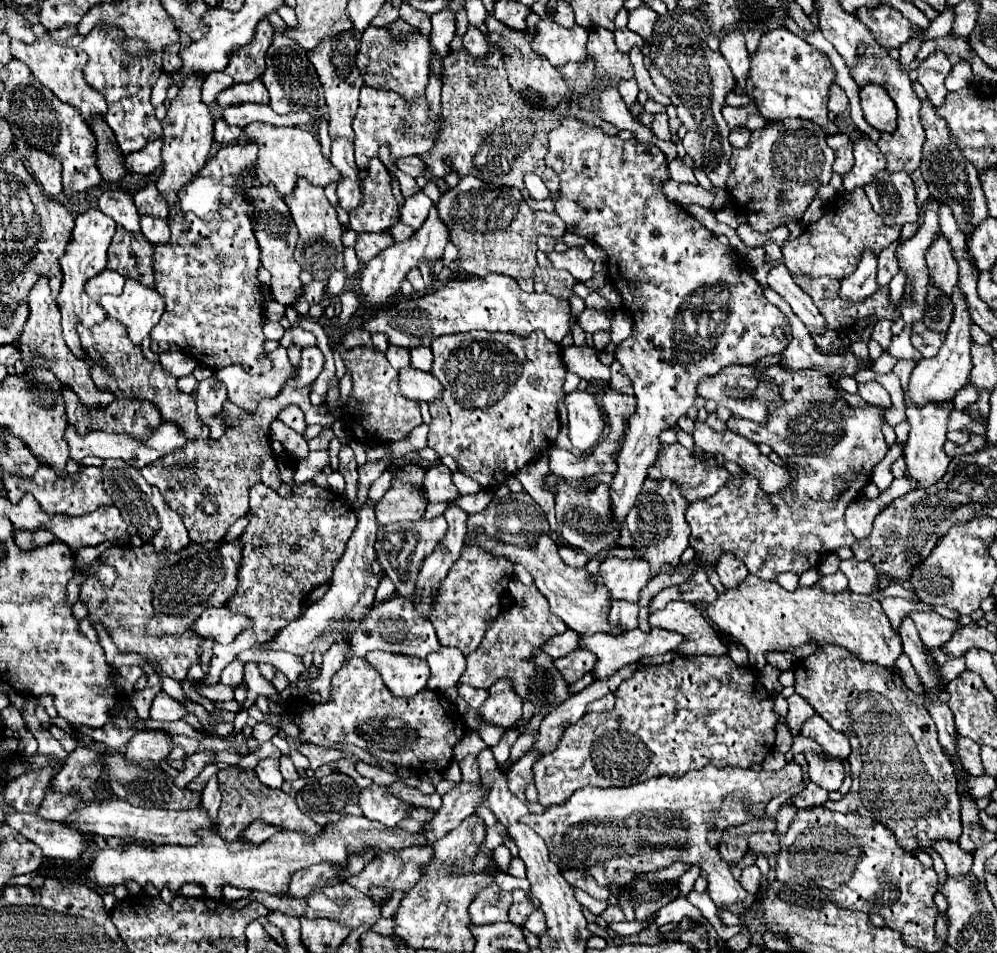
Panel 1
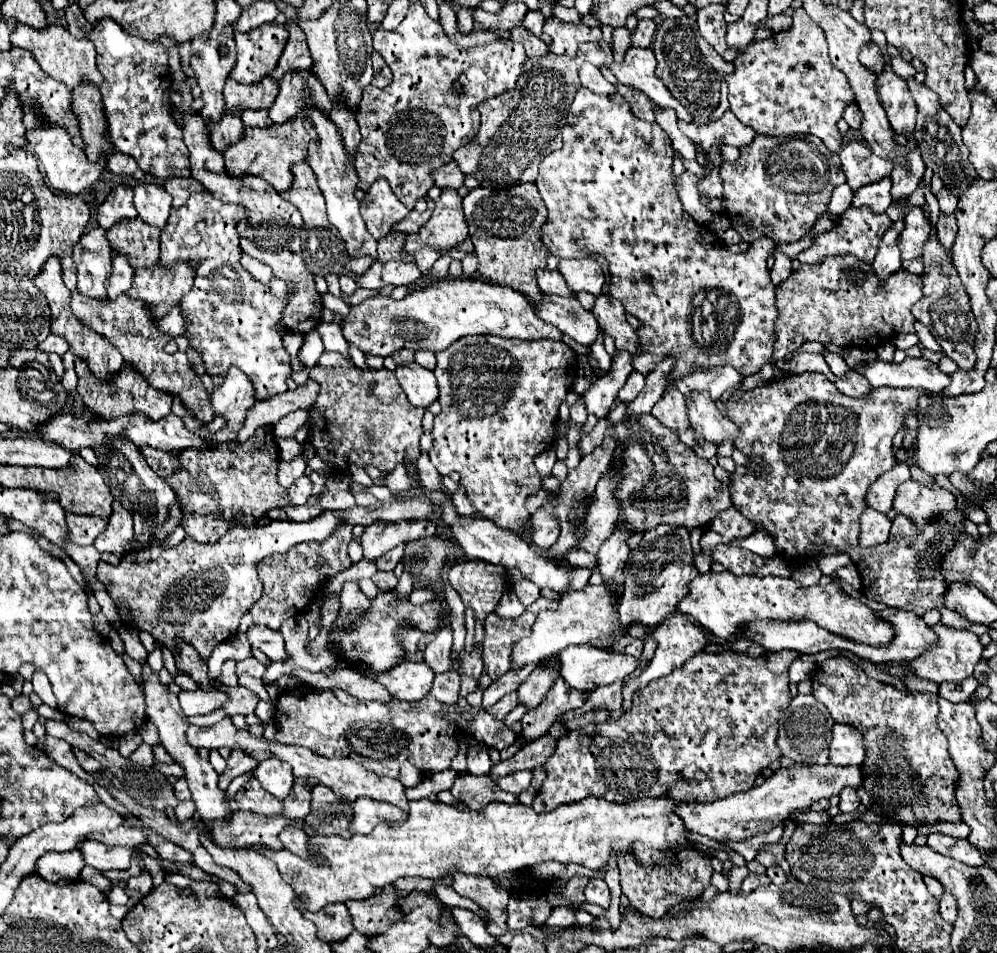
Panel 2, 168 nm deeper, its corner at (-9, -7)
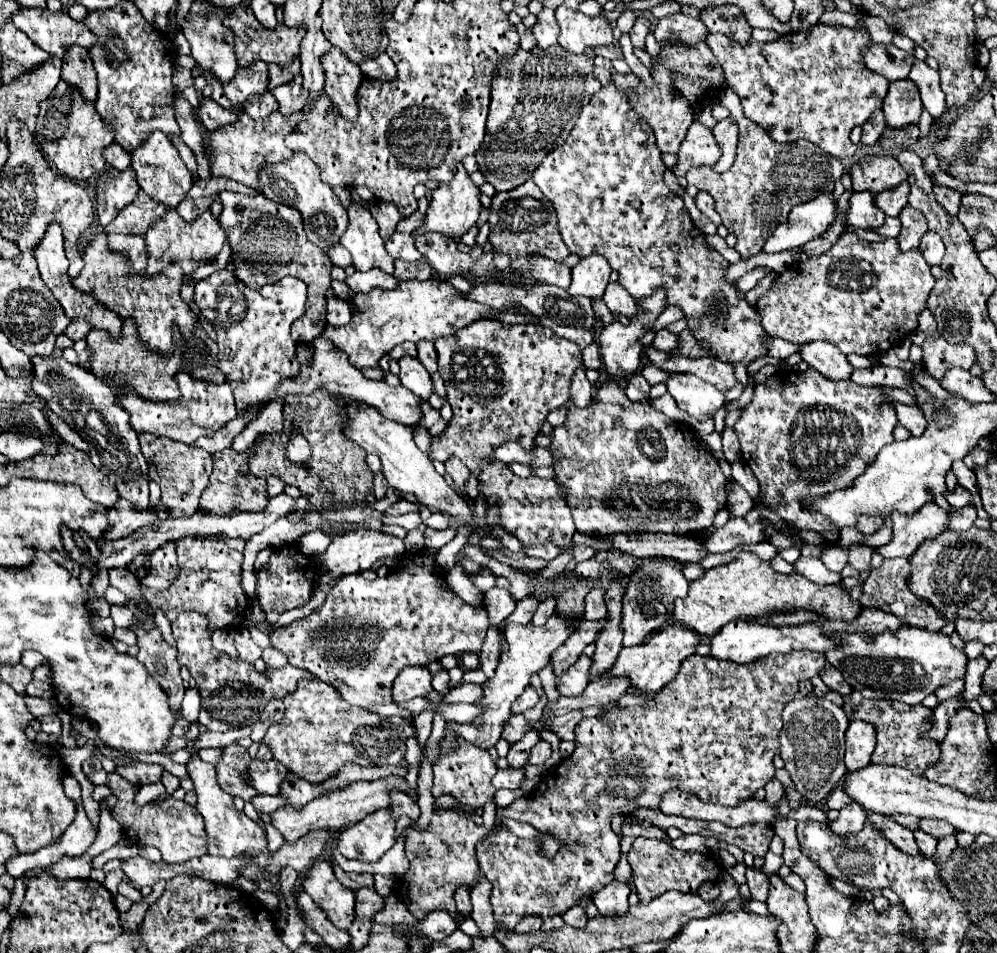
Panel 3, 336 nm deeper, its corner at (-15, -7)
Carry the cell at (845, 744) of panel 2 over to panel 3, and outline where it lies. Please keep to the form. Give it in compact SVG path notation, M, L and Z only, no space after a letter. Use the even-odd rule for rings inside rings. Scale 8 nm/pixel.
M853 720L845 732L845 766L847 770L859 770L871 764L871 754L875 750L875 728L869 722Z

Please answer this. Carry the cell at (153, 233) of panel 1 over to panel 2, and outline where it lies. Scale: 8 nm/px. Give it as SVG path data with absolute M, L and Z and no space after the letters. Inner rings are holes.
M141 180L135 184L135 208L139 212L139 216L155 226L155 228L163 228L169 212L171 212L171 194L165 192L163 184L151 182L151 180Z

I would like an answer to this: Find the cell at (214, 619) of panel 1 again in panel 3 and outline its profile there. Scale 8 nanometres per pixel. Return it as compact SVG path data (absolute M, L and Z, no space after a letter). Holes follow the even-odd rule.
M423 552L411 554L409 560L401 558L385 578L365 580L361 574L343 576L327 594L325 604L305 620L275 628L269 634L271 646L281 650L295 668L305 668L315 678L335 686L351 706L367 708L373 704L389 704L391 684L405 666L425 666L447 654L461 656L465 652L479 652L483 646L489 628L485 608L473 608L457 594L441 588L441 578L439 564Z

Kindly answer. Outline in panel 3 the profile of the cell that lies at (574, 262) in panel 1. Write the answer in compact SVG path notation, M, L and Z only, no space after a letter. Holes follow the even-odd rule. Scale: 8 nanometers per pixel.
M599 254L585 256L573 268L573 282L569 286L569 294L587 296L587 298L603 296L605 286L609 284L609 274L611 274L611 266L603 256Z

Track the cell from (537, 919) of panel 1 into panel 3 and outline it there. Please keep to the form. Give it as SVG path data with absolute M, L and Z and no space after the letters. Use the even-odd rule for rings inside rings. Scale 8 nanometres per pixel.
M573 906L569 908L567 912L561 914L563 922L569 924L569 926L575 926L575 928L583 928L587 924L587 916L585 916L585 910L581 906Z

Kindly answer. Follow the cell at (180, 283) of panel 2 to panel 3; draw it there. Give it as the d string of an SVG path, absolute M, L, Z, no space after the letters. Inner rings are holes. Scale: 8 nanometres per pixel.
M167 210L167 216L155 224L155 228L151 228L151 232L147 232L145 236L145 246L147 246L147 268L145 268L145 276L157 276L161 274L161 270L165 270L169 264L179 264L183 270L183 282L191 280L191 274L211 262L213 258L217 258L217 254L221 252L225 242L225 232L223 228L217 224L217 220L213 218L211 212L203 212L195 224L183 224L183 220L179 220L179 216L175 216L175 210Z

